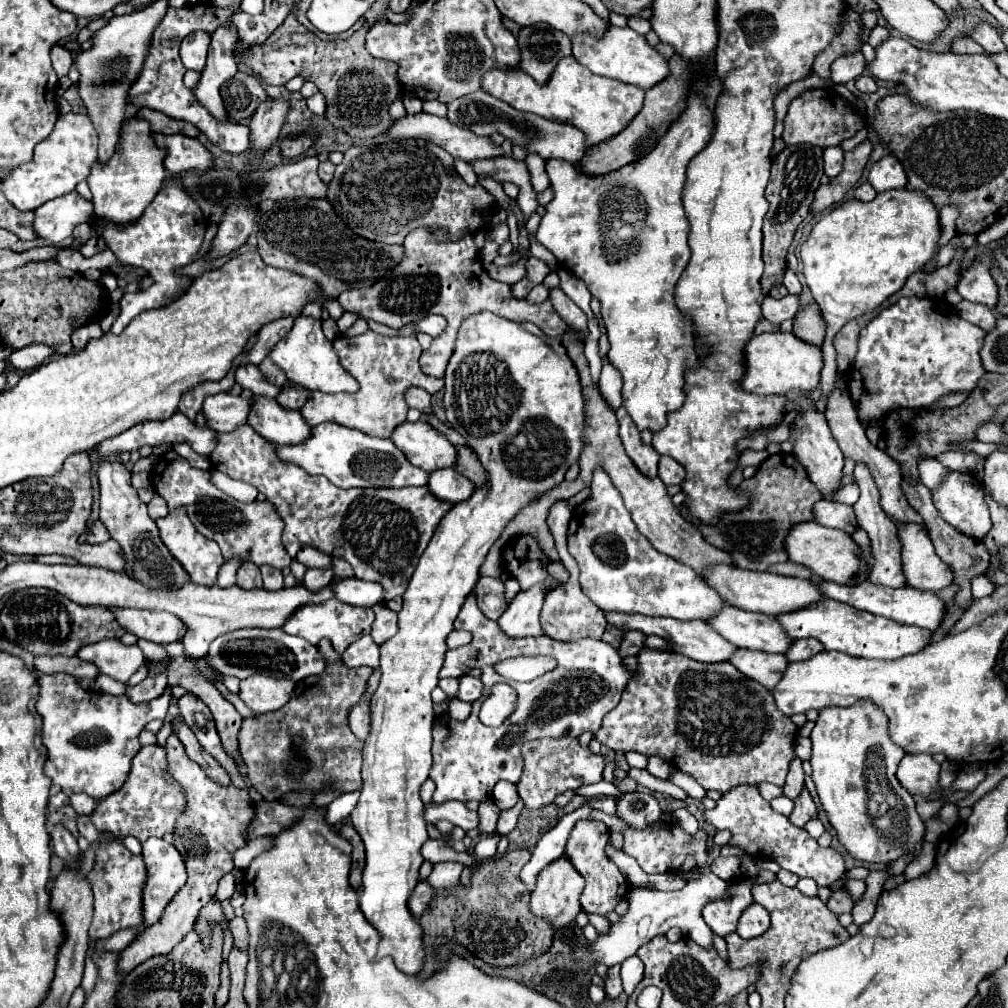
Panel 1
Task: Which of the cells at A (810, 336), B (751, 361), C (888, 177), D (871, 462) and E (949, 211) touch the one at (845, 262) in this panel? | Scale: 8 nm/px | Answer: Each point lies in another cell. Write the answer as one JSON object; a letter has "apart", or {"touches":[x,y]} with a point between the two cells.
{"A":{"touches":[824,323]},"B":{"touches":[823,363]},"C":{"touches":[892,188]},"D":{"touches":[828,396]},"E":{"touches":[940,226]}}

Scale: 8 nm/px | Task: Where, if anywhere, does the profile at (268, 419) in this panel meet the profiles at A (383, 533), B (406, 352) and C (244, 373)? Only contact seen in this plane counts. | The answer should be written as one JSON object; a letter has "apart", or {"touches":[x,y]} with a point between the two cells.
{"A":{"touches":[258,434]},"B":{"touches":[304,419]},"C":{"touches":[264,395]}}

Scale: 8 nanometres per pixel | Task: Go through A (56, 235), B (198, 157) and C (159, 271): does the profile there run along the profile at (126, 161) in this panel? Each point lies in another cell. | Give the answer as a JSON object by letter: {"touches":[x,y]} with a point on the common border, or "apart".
{"A":{"touches":[93,209]},"B":{"touches":[164,154]},"C":{"touches":[149,203]}}

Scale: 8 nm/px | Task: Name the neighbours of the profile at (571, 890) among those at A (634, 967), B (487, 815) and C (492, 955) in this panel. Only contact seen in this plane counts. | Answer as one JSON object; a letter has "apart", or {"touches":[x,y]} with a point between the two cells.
{"A":"apart","B":"apart","C":{"touches":[539,915]}}

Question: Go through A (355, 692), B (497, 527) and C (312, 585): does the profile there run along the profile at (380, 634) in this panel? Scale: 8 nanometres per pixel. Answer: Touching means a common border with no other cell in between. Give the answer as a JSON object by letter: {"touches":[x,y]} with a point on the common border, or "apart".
{"A":"apart","B":{"touches":[395,633]},"C":"apart"}

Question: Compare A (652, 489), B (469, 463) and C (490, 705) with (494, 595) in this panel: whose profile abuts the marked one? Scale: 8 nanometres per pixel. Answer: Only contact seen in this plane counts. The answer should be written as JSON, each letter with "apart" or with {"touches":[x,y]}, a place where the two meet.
{"A":{"touches":[490,576]},"B":"apart","C":"apart"}

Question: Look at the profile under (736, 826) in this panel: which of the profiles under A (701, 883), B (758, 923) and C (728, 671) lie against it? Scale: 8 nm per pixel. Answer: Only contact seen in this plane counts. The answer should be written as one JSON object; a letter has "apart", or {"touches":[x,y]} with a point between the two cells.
{"A":"apart","B":"apart","C":{"touches":[739,785]}}

